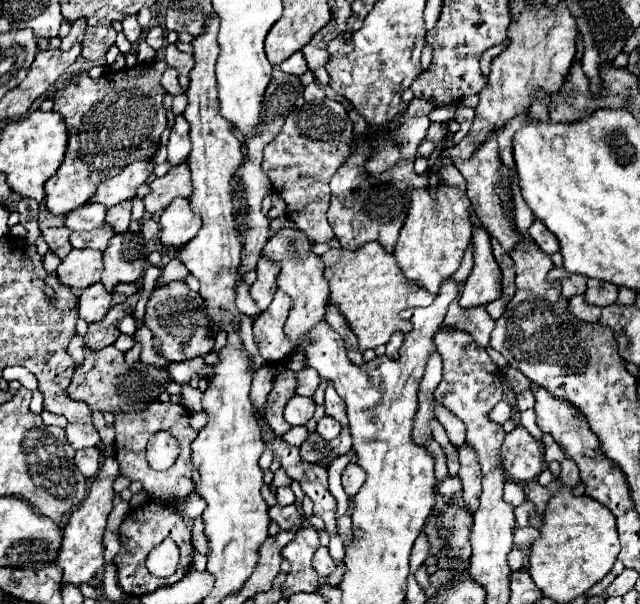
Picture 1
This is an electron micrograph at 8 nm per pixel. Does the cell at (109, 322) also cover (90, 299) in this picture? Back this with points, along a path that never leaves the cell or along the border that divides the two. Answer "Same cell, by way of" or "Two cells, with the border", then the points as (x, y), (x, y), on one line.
Two cells, with the border (89, 324), (100, 322), (109, 313), (110, 309), (120, 305), (121, 302), (136, 294), (140, 289)

